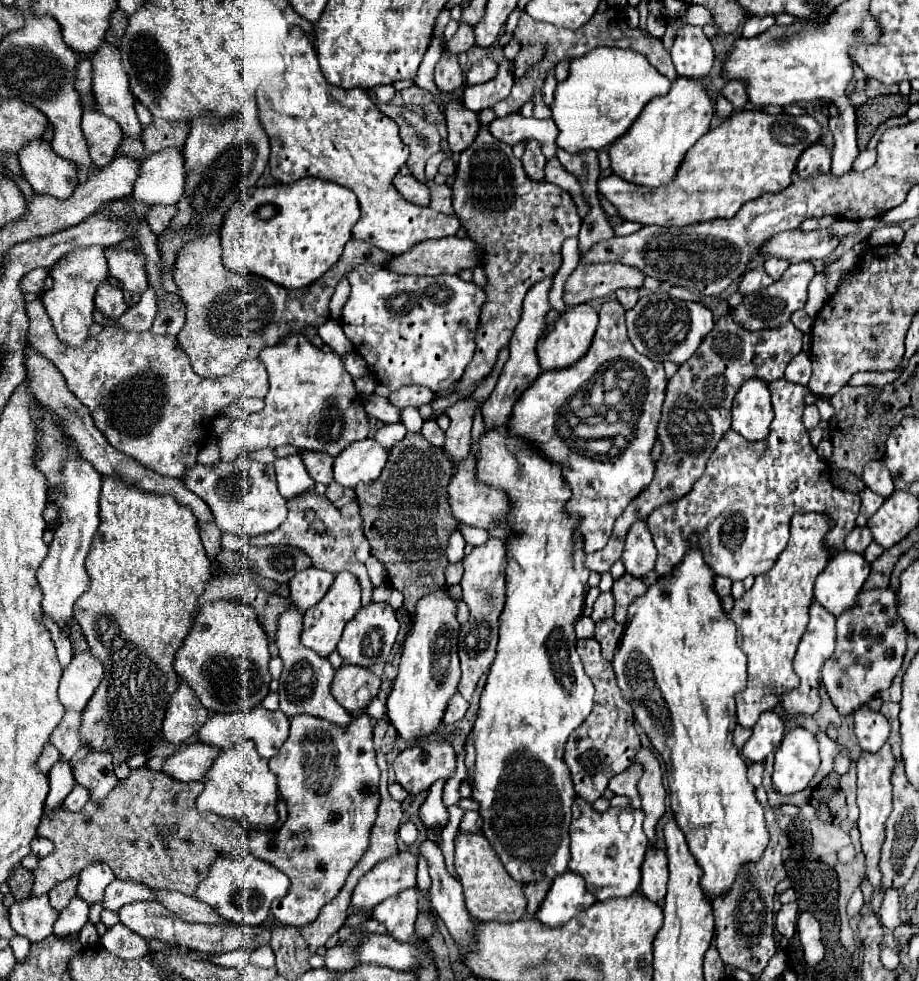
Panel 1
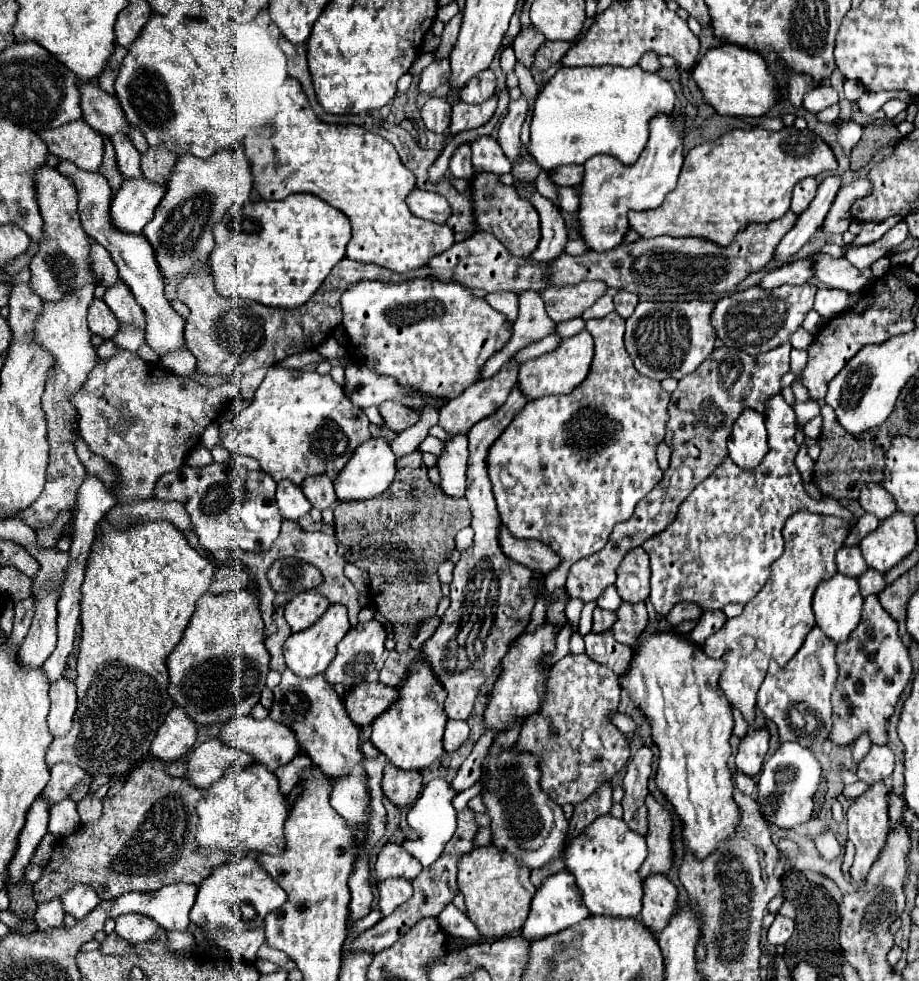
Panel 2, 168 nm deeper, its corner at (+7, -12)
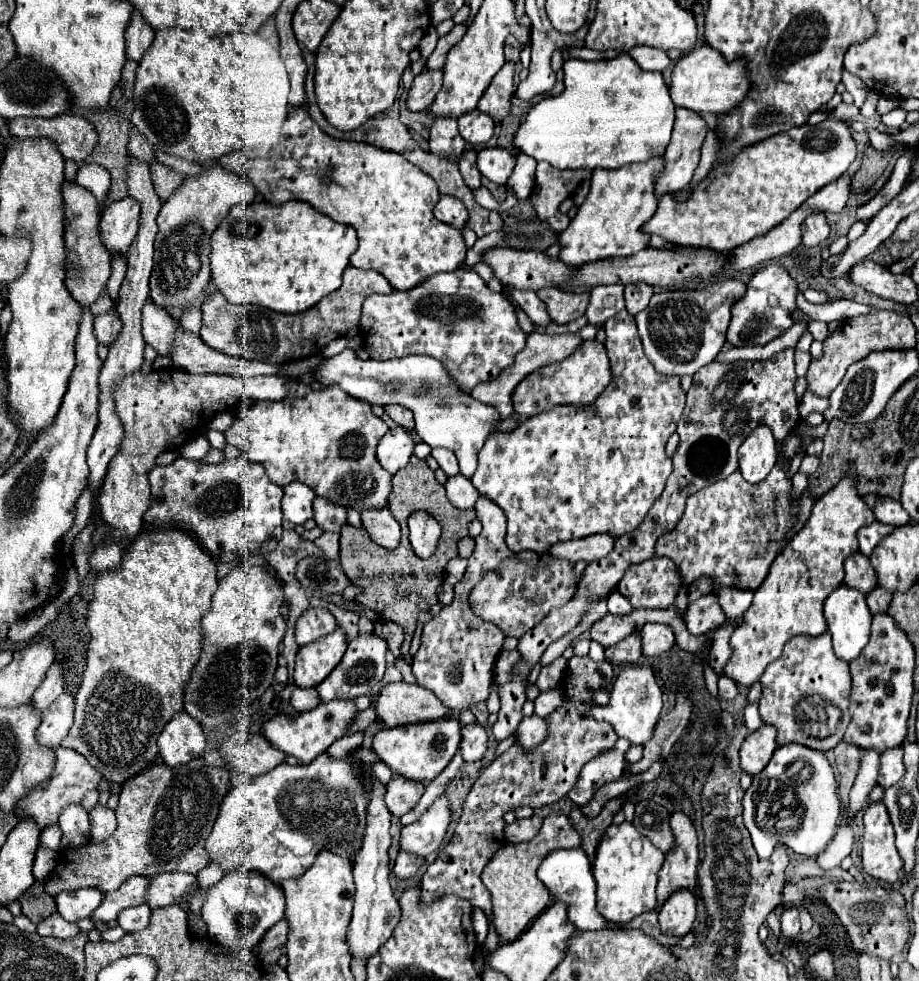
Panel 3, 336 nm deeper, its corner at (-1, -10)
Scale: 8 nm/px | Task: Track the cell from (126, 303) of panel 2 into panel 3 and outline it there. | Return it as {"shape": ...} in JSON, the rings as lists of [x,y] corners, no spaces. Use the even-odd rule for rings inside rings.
{"shape":[[[148,298],[146,304],[142,306],[142,336],[146,344],[156,348],[158,354],[168,356],[174,330],[176,330],[176,322],[172,320],[172,316],[164,308],[158,308]]]}

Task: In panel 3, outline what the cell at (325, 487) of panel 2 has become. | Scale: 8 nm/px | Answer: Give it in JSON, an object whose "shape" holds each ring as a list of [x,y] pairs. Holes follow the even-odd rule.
{"shape":[[[318,496],[314,500],[314,520],[316,520],[318,528],[338,532],[340,526],[346,522],[346,510],[344,510],[344,506]]]}

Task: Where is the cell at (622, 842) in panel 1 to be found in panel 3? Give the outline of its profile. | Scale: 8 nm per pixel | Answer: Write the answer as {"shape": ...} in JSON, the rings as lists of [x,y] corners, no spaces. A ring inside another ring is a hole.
{"shape":[[[630,822],[610,824],[602,834],[592,874],[598,884],[598,912],[612,924],[628,924],[632,918],[652,912],[656,908],[656,882],[664,852],[660,852],[646,836],[642,836]]]}

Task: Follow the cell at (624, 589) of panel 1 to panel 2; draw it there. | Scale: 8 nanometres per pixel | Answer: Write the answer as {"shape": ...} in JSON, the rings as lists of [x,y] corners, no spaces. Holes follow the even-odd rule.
{"shape":[[[622,602],[618,614],[618,622],[614,624],[614,636],[618,642],[634,646],[634,642],[646,632],[648,628],[648,612],[646,606],[640,604],[628,604]]]}

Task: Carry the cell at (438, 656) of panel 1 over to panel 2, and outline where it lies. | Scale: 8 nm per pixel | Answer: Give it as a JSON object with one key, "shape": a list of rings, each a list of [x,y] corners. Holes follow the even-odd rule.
{"shape":[[[414,662],[410,668],[410,676],[400,688],[400,700],[390,706],[382,716],[378,716],[372,724],[370,742],[394,764],[402,770],[426,770],[434,764],[436,758],[444,754],[442,736],[446,728],[444,714],[446,690],[442,684],[430,674],[430,668],[424,662]]]}

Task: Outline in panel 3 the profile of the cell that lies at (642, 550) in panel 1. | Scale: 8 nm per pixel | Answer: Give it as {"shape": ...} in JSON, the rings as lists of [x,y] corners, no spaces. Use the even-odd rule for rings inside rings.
{"shape":[[[652,556],[640,564],[632,564],[624,578],[618,582],[618,592],[624,594],[634,608],[668,608],[674,602],[674,596],[680,588],[678,570],[674,568],[674,562],[664,556]]]}

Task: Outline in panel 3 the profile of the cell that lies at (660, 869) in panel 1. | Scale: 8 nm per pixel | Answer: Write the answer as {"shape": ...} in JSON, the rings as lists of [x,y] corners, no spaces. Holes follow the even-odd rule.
{"shape":[[[676,890],[668,896],[668,900],[658,910],[660,930],[664,934],[682,936],[692,930],[696,920],[696,898],[690,890]]]}

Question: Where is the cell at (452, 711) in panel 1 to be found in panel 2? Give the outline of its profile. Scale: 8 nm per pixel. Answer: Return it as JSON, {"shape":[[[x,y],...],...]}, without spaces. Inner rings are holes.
{"shape":[[[448,720],[446,724],[446,732],[444,732],[444,750],[446,752],[456,752],[468,738],[470,728],[466,722],[456,722],[456,720]]]}

